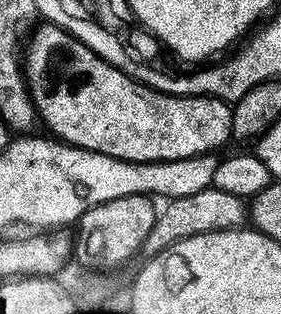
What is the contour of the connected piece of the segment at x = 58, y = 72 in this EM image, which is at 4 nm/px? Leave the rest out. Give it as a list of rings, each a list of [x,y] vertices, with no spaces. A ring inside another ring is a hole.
[[[46,22],[41,25],[43,28],[33,29],[34,37],[30,40],[30,61],[27,59],[24,64],[28,73],[28,87],[30,98],[34,101],[34,108],[38,112],[38,119],[43,125],[47,124],[51,128],[53,135],[61,143],[69,144],[71,148],[82,148],[86,152],[99,152],[105,156],[111,156],[117,160],[123,160],[129,164],[163,164],[164,162],[180,162],[184,158],[200,158],[211,154],[221,153],[221,148],[226,143],[231,143],[234,134],[234,110],[225,100],[217,100],[211,96],[170,96],[166,92],[156,89],[146,88],[130,76],[122,72],[121,67],[114,67],[107,60],[101,60],[97,51],[93,47],[88,48],[80,43],[69,32],[63,28],[58,28],[55,24]]]

